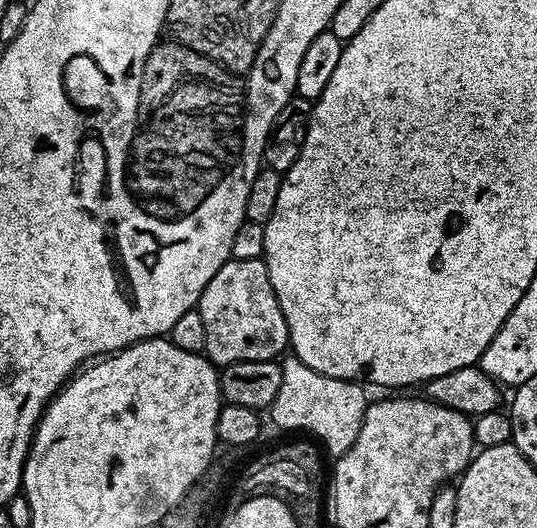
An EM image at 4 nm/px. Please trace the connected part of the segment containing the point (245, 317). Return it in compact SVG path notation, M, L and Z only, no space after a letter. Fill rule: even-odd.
M227 260L209 278L197 309L205 326L205 355L216 366L275 360L288 351L285 314L281 314L262 260Z

